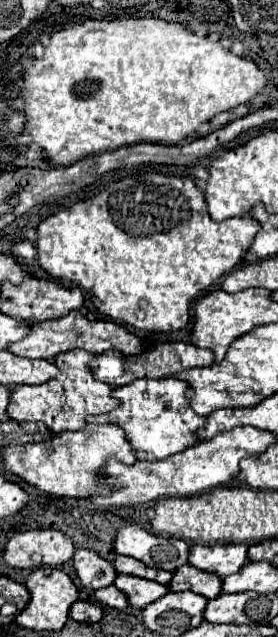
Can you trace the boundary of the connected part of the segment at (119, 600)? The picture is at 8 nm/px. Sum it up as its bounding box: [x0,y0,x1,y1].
[95,585,127,611]

